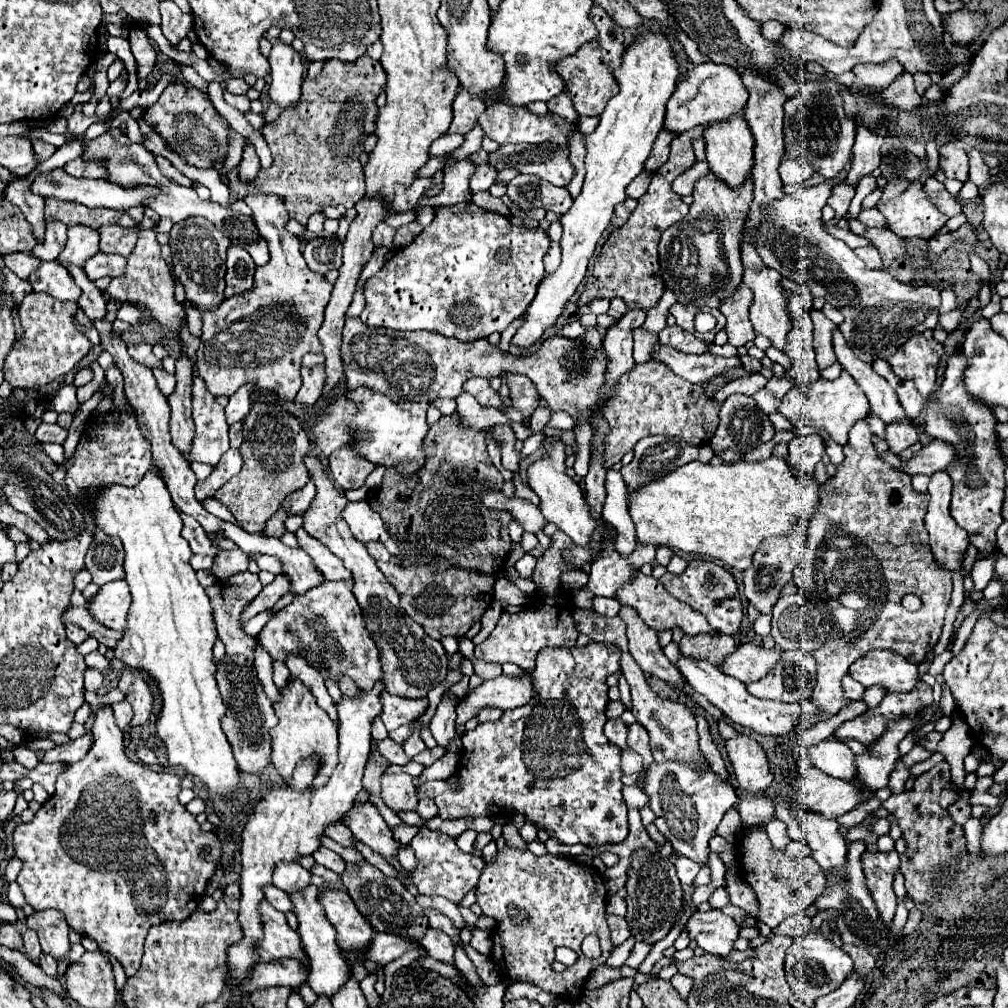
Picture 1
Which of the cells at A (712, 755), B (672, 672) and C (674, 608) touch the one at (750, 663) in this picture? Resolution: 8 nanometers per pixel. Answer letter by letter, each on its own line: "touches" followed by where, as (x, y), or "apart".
A: apart
B: apart
C: apart

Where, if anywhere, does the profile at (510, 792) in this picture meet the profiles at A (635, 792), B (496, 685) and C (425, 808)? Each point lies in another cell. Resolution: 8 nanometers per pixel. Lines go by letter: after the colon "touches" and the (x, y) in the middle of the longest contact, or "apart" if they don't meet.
A: touches (623, 798)
B: touches (529, 699)
C: touches (433, 802)

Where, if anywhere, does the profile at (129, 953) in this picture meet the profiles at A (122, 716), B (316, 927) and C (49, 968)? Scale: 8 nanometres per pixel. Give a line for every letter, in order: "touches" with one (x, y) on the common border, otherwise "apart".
A: touches (115, 721)
B: apart
C: apart

